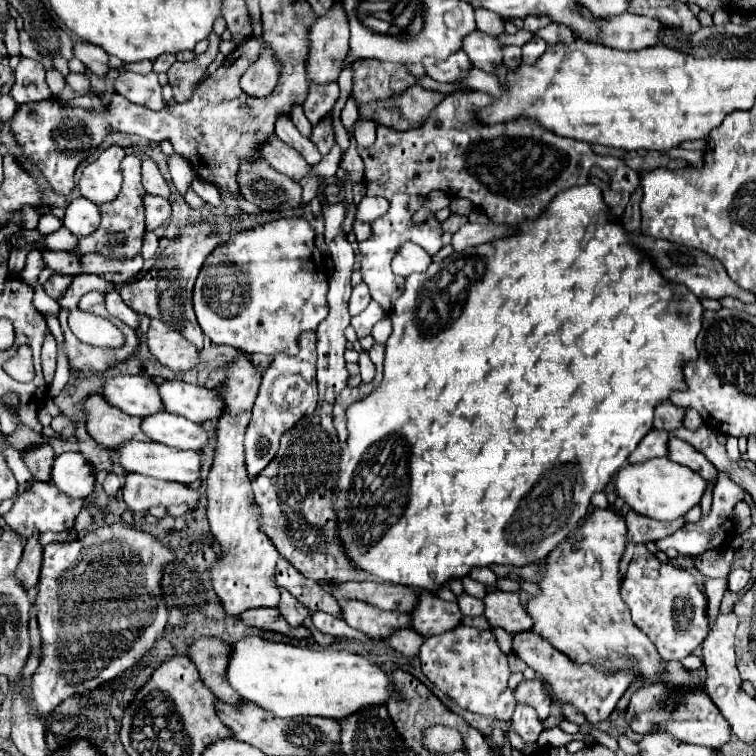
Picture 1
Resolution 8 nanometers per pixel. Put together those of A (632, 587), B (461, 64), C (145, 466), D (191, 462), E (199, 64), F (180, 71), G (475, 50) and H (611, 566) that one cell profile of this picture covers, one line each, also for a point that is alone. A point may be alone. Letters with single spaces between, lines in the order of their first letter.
A
B
C D
E F
G
H

